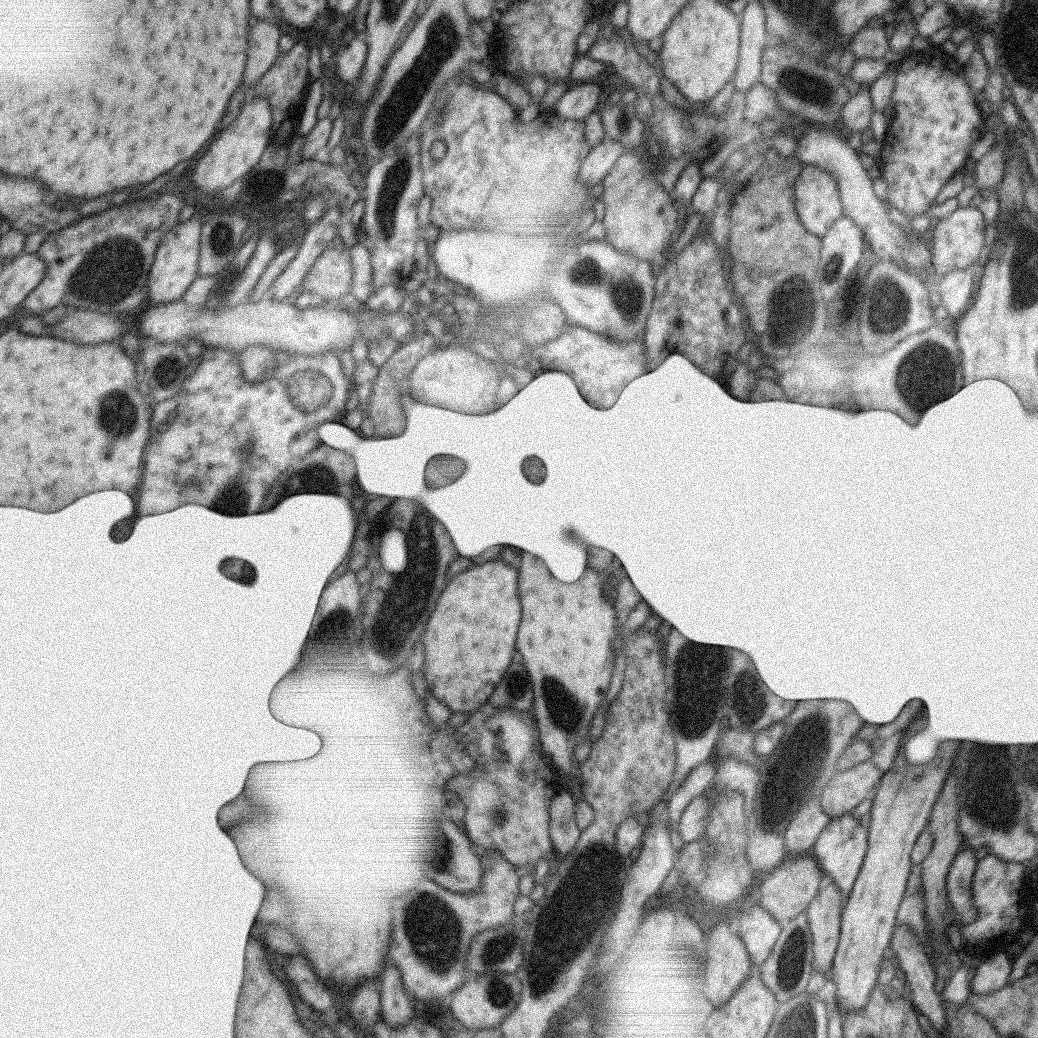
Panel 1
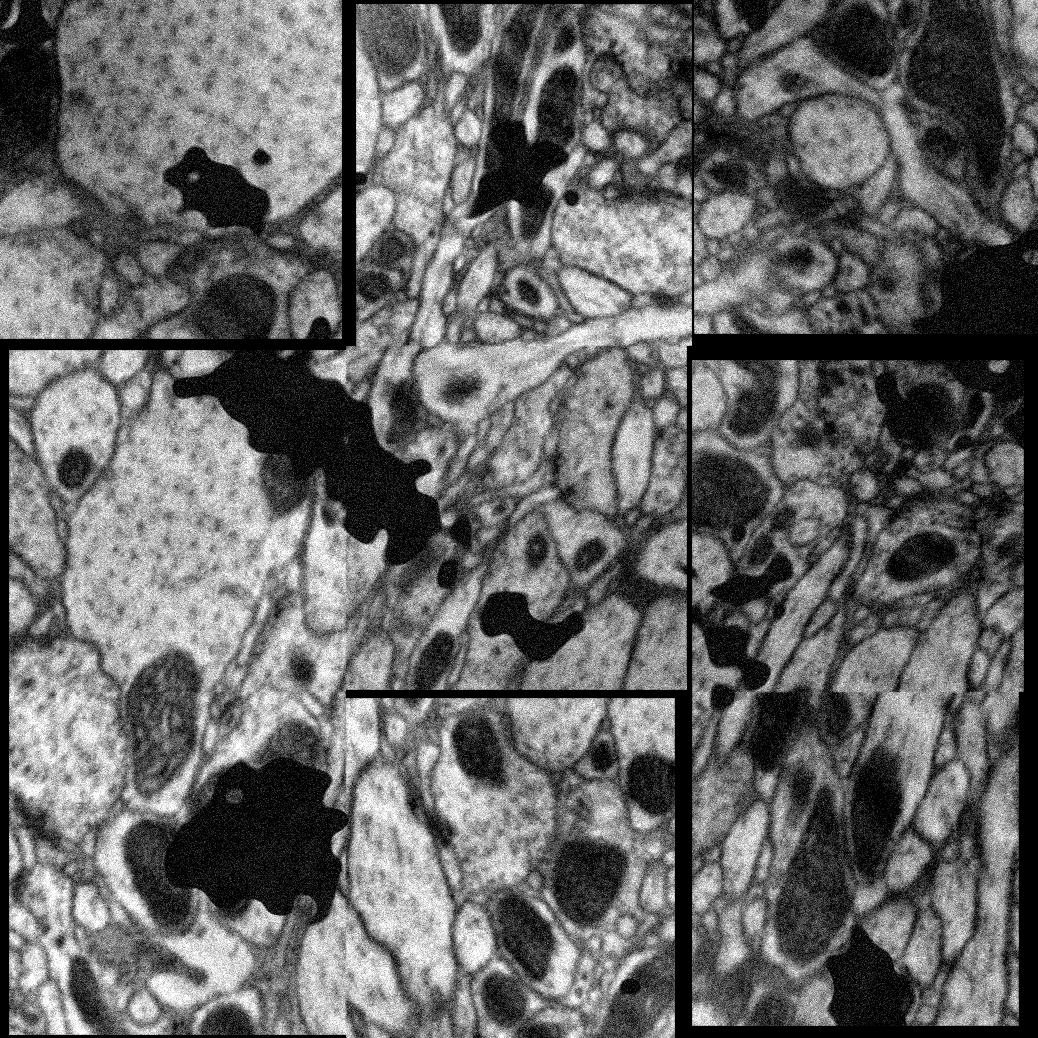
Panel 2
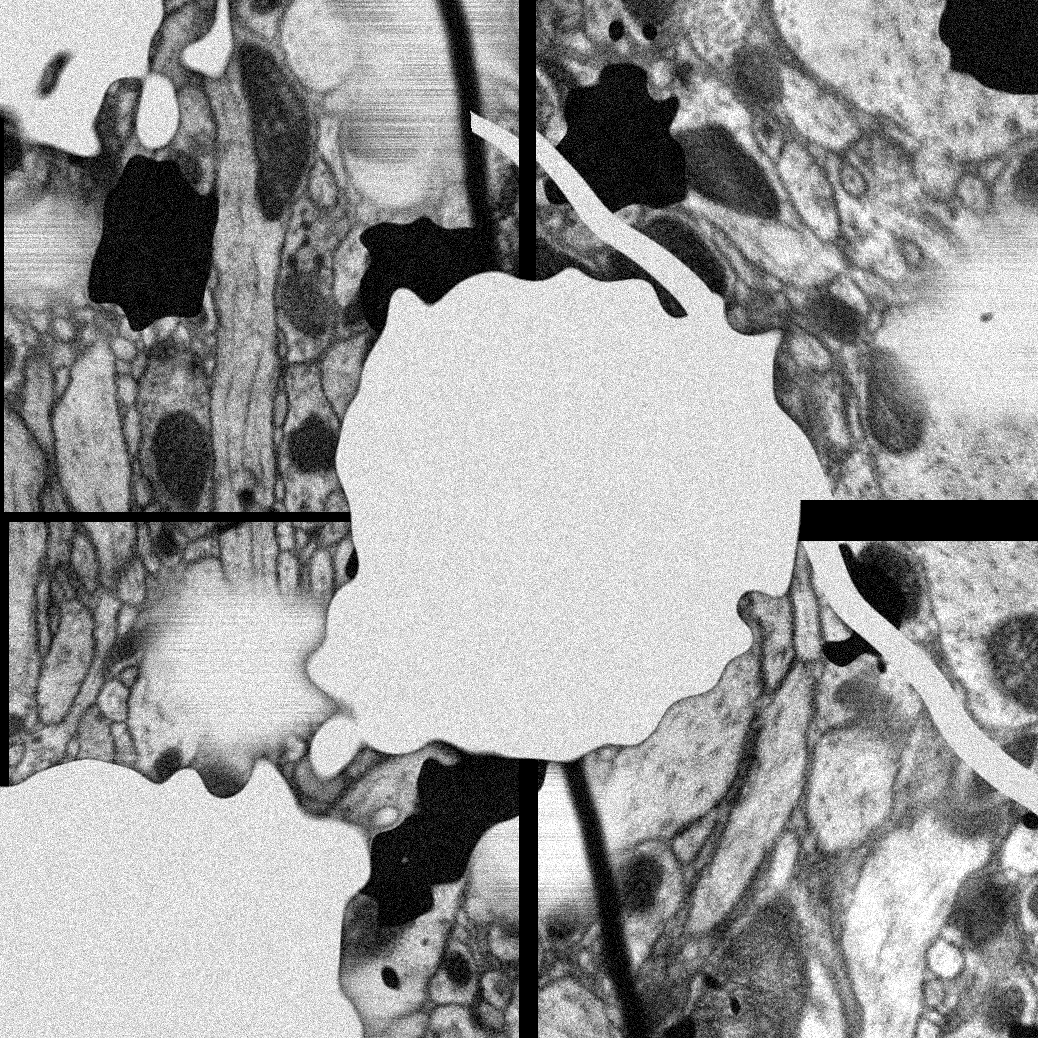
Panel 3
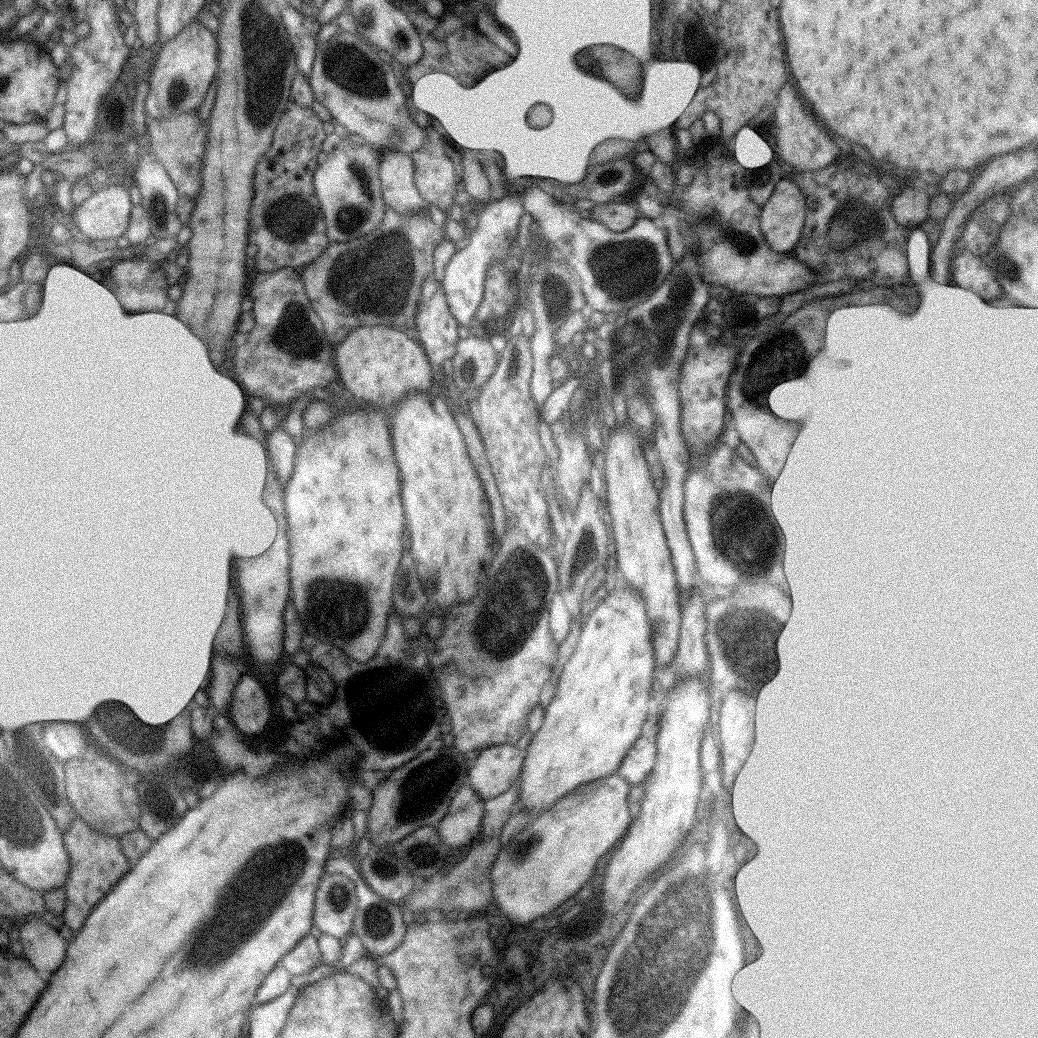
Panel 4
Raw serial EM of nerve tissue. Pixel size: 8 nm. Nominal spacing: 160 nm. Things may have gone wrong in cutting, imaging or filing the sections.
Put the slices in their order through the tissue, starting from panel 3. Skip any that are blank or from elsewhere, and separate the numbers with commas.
3, 4, 2, 1

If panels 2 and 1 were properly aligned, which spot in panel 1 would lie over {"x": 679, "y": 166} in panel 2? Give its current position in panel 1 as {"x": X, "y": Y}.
{"x": 569, "y": 87}

